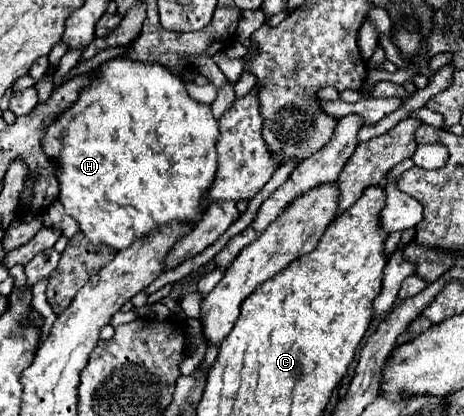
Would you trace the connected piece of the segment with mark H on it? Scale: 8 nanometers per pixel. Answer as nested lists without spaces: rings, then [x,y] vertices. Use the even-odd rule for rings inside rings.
[[[113,58],[105,64],[101,64],[97,78],[93,80],[91,88],[85,88],[79,94],[79,100],[67,108],[57,120],[55,124],[51,124],[51,128],[47,128],[45,132],[45,152],[47,156],[55,158],[61,164],[59,170],[59,200],[65,206],[65,212],[75,218],[81,226],[81,232],[93,242],[93,244],[105,244],[111,246],[115,250],[123,250],[129,244],[133,244],[137,238],[149,236],[151,232],[155,232],[161,226],[167,226],[171,222],[181,222],[181,224],[195,224],[201,220],[205,206],[209,204],[209,190],[211,184],[215,180],[215,170],[217,170],[217,154],[215,154],[215,144],[219,140],[219,124],[213,118],[209,106],[205,104],[197,104],[193,98],[189,98],[185,84],[179,76],[171,76],[171,72],[167,72],[167,68],[163,68],[161,64],[131,64],[129,60],[123,58]]]

